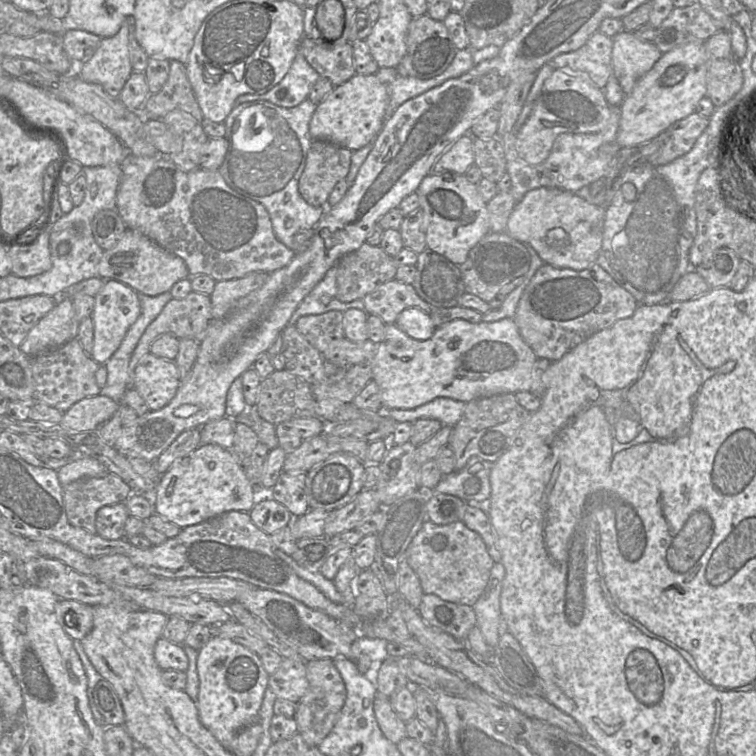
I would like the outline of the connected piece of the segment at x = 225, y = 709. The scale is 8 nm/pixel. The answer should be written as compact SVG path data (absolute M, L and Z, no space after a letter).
M214 635L203 648L197 651L197 674L199 690L195 703L200 722L224 748L229 750L235 735L242 728L257 722L269 675L257 654L230 639L217 635Z

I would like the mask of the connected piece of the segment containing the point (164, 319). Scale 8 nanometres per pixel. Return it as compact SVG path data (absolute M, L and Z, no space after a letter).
M191 292L185 298L170 300L141 336L129 362L131 374L139 359L149 352L152 342L160 335L173 334L179 339L192 338L200 340L213 320L211 299L207 294Z

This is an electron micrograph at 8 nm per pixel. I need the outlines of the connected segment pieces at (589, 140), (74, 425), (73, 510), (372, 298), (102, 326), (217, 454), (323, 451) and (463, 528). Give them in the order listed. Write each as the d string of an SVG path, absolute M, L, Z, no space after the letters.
M610 106L610 119L607 126L598 133L559 135L552 146L549 156L538 165L530 165L521 159L515 148L516 138L502 139L506 159L506 174L512 183L512 196L516 203L532 189L558 188L577 192L582 187L602 179L607 167L621 149L617 143L617 133L621 117L621 106Z
M104 395L86 397L63 413L60 425L74 432L95 432L119 408L119 402Z
M112 473L75 480L63 486L67 519L72 526L97 534L95 519L98 510L104 506L124 503L133 492L120 476Z
M396 280L380 285L361 300L368 315L378 316L386 325L395 323L405 309L419 308L429 314L433 308L417 295L413 285Z
M105 280L101 290L94 296L94 306L90 315L94 331L94 344L90 357L102 365L110 359L140 313L138 292L119 281Z
M200 444L160 475L152 496L154 513L180 528L196 525L228 511L249 512L269 491L255 487L230 449L216 444Z
M322 433L304 439L298 448L287 453L283 473L306 473L335 453L347 453L364 462L368 445L369 442L354 437L341 438Z
M461 521L447 525L425 522L407 549L406 561L418 576L424 594L471 607L484 592L495 563L480 535Z

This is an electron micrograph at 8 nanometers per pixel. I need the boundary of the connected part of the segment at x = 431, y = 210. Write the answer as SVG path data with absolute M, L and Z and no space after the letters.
M430 173L421 181L415 192L418 195L420 209L425 217L425 239L427 249L444 256L453 264L460 265L465 262L471 249L487 234L494 233L490 230L490 218L486 202L482 199L477 185L471 183L464 174L457 173Z

